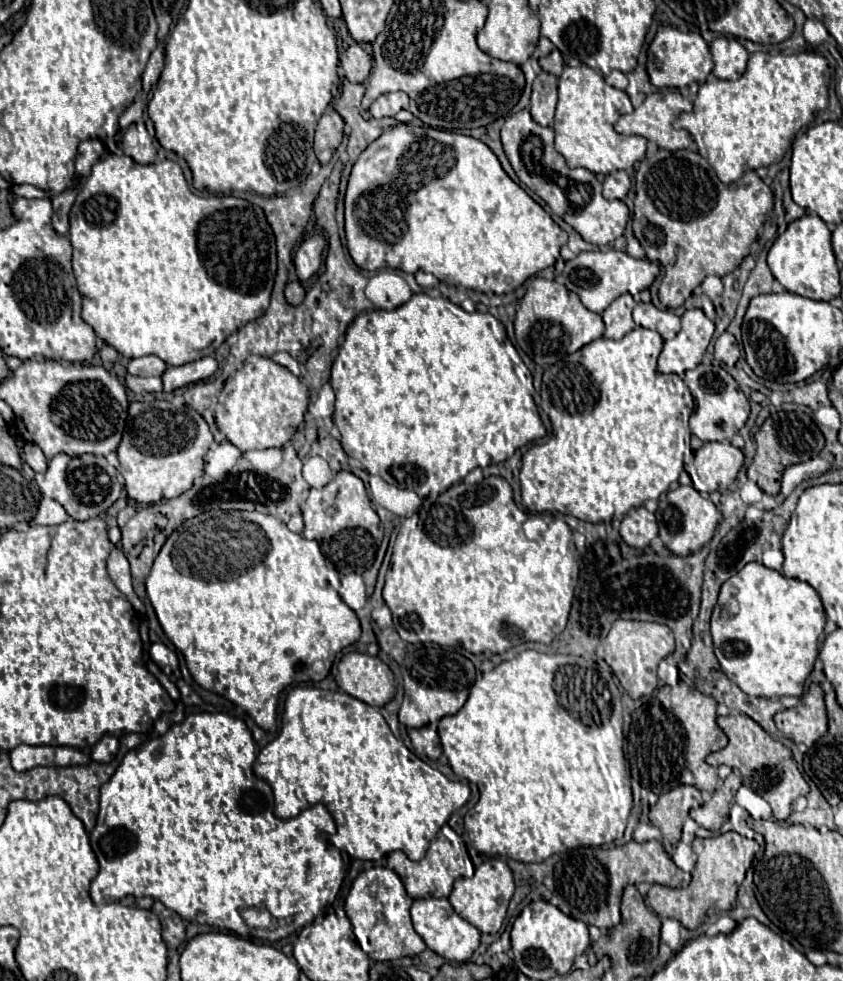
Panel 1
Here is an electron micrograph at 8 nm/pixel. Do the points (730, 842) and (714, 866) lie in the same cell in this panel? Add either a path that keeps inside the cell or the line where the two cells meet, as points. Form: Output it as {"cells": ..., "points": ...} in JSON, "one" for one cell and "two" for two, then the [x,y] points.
{"cells":"one","points":[[722,855]]}

